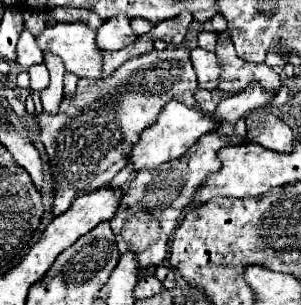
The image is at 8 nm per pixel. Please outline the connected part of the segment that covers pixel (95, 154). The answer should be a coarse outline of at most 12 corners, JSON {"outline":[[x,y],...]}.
{"outline":[[189,50],[79,80],[37,118],[53,216],[105,186],[169,100],[199,108]]}

